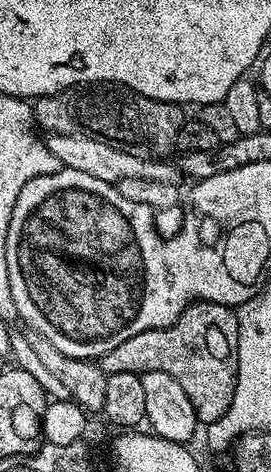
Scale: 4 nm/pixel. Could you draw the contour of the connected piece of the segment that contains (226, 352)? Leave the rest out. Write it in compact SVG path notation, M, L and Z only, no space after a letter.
M191 302L171 326L140 332L132 336L132 340L124 340L124 344L97 359L96 365L106 375L116 372L143 375L148 370L164 372L184 388L199 423L215 422L228 412L236 392L238 315L231 307L215 302Z

